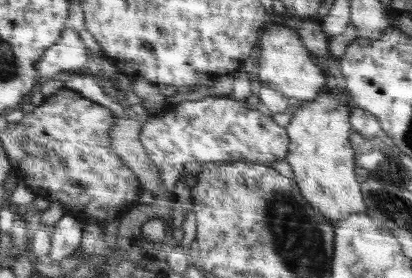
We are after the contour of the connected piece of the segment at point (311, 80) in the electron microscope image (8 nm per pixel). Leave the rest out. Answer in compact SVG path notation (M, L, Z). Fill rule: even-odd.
M285 22L266 25L260 33L258 44L261 51L254 72L256 83L270 84L287 98L293 97L301 102L310 101L318 96L325 86L326 76L321 66L314 63L311 51L304 46L294 29L286 26Z

